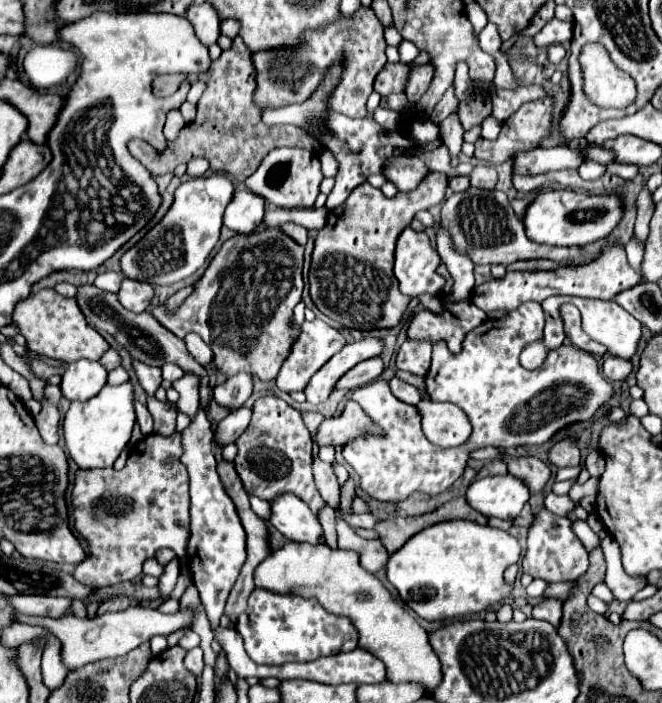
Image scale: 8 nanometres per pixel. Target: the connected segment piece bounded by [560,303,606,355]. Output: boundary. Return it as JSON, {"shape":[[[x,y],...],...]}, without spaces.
{"shape":[[[564,303],[560,307],[560,315],[562,315],[562,321],[564,321],[564,333],[566,337],[572,341],[574,347],[586,351],[586,353],[592,353],[592,355],[604,355],[604,345],[600,343],[594,343],[592,339],[588,339],[588,335],[584,335],[582,327],[580,327],[580,313],[578,313],[578,307],[570,305],[570,303]]]}

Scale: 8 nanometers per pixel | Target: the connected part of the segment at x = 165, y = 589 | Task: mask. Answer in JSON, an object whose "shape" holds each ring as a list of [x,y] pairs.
{"shape":[[[174,557],[174,559],[166,565],[166,571],[164,571],[164,575],[160,577],[160,583],[158,583],[160,599],[170,597],[170,593],[172,593],[172,589],[174,589],[174,585],[176,585],[178,573],[180,573],[180,565],[178,565],[178,559]]]}

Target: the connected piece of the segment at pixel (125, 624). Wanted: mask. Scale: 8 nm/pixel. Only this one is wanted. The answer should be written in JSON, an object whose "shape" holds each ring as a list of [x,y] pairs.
{"shape":[[[134,605],[134,607],[128,607],[124,611],[104,613],[104,615],[94,617],[94,619],[78,619],[74,615],[50,619],[50,617],[27,616],[17,610],[14,610],[14,617],[16,622],[40,625],[40,627],[48,629],[50,633],[54,633],[54,637],[58,637],[62,643],[62,663],[68,667],[68,671],[74,671],[74,669],[80,669],[88,663],[94,663],[100,659],[122,657],[154,635],[168,635],[176,629],[182,629],[194,621],[194,611],[178,609],[172,615],[164,615],[158,609]]]}

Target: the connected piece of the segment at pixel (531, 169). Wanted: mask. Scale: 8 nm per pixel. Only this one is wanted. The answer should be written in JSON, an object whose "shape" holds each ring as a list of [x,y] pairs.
{"shape":[[[540,147],[538,151],[530,151],[518,157],[518,171],[520,173],[546,173],[556,169],[578,169],[584,157],[574,153],[568,147],[554,147],[546,149]]]}

